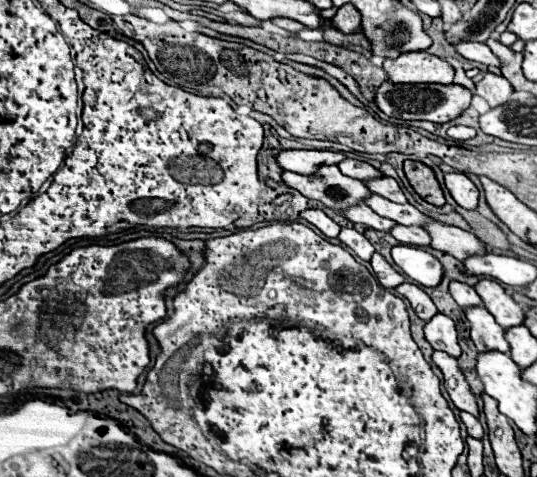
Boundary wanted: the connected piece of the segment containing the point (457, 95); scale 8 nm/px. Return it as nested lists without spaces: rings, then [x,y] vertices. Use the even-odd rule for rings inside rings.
[[[384,82],[382,88],[376,92],[376,104],[378,108],[388,114],[396,116],[402,120],[430,120],[430,122],[450,122],[458,118],[472,100],[472,92],[466,86],[460,84],[394,84],[394,82]]]

